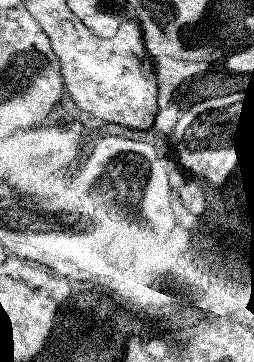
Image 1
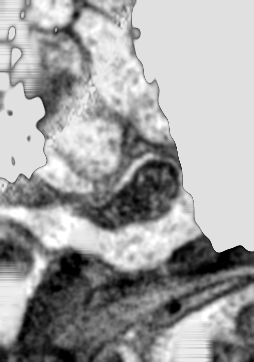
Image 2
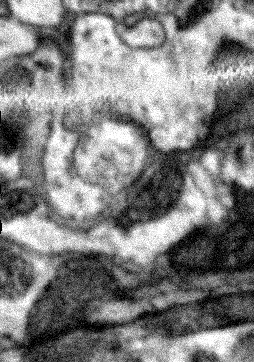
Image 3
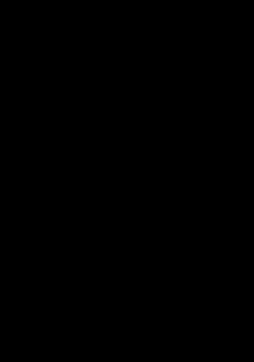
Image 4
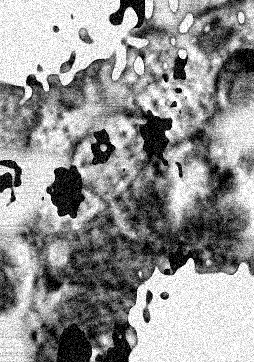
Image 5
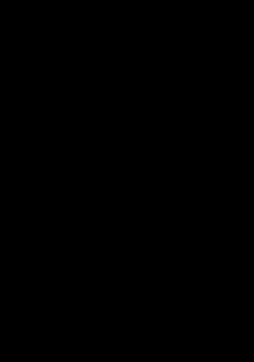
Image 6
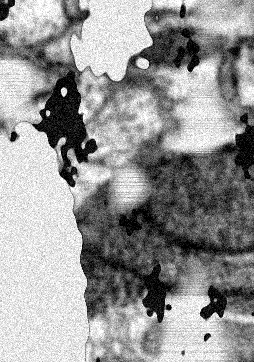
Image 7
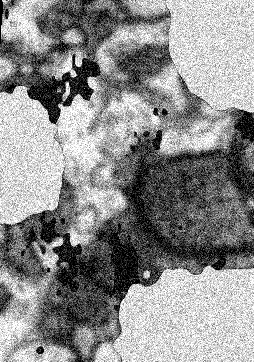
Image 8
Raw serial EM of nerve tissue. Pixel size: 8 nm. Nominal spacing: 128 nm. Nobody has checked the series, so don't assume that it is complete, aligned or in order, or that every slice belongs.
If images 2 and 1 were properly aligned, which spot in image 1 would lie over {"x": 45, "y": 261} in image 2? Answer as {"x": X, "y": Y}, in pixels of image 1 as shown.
{"x": 65, "y": 289}

